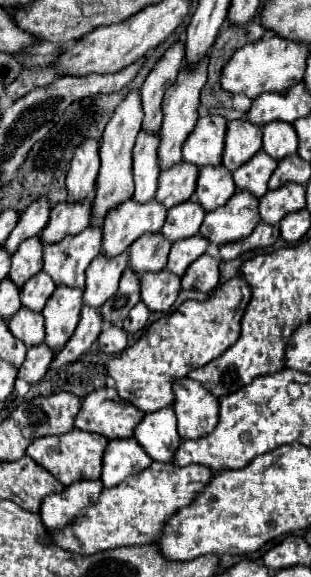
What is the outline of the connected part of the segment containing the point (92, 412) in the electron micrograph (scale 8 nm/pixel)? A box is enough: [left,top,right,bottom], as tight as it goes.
[75,388,143,440]

